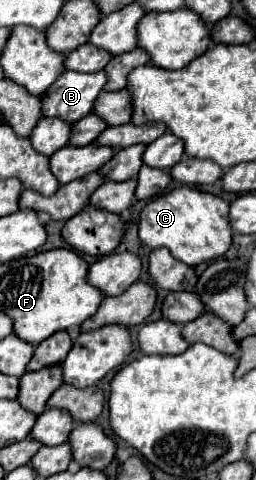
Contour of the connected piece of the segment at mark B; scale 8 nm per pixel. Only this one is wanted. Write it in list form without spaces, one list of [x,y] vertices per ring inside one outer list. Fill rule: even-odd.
[[[64,72],[44,94],[44,116],[56,116],[66,122],[76,122],[88,116],[94,108],[94,100],[108,82],[106,72]]]

